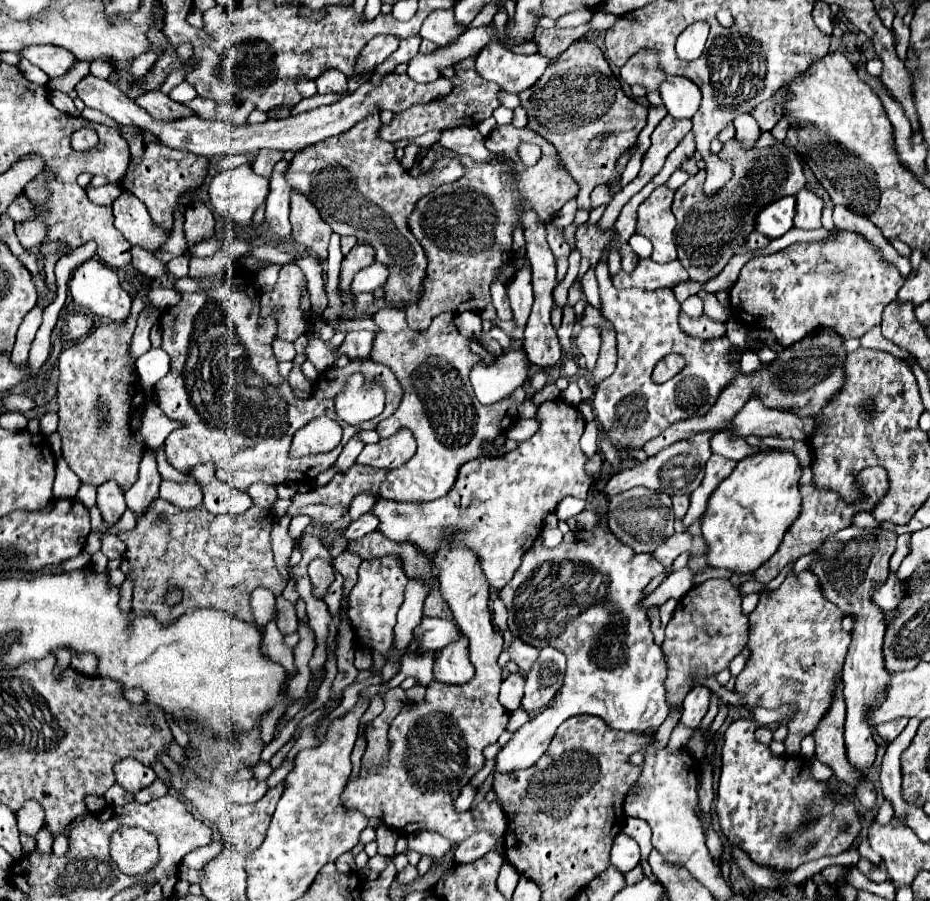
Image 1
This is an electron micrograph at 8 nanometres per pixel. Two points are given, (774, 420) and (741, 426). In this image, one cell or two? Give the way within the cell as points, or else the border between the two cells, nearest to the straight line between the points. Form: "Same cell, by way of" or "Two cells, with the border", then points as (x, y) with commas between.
Same cell, by way of (757, 421)

